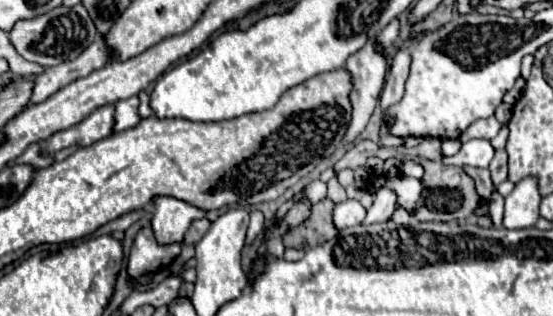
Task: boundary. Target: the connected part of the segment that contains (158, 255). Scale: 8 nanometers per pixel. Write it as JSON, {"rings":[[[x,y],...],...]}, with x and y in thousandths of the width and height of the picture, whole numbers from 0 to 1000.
{"rings":[[[273,718],[255,725],[244,750],[237,807],[233,807],[233,839],[230,864],[237,883],[259,870],[259,864],[277,864],[295,839],[306,839],[320,807],[327,801],[327,769],[316,775],[284,775]]]}

